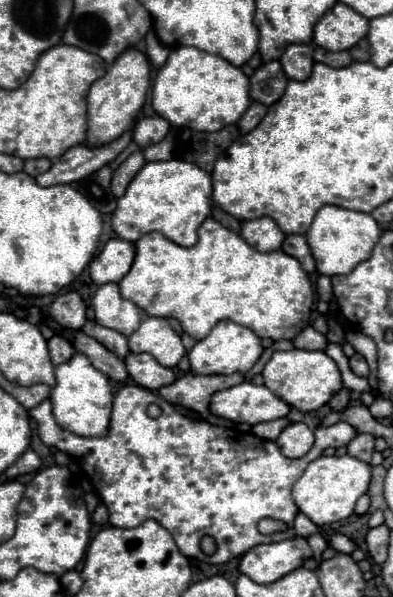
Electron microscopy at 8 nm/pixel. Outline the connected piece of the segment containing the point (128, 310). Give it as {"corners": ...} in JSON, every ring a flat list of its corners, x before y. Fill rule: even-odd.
{"corners":[[102,284,92,298,94,314,98,310,98,322,124,336,130,336,142,322,142,312,134,302,120,296,118,284]]}

